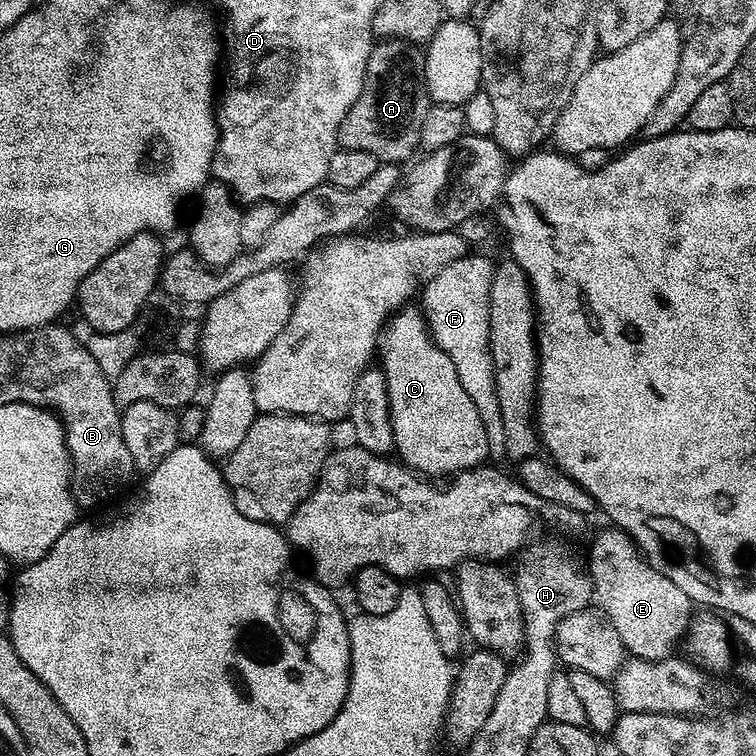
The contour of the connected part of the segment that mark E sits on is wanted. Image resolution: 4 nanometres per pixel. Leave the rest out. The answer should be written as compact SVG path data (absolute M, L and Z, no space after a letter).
M608 526L605 532L600 532L592 540L592 549L588 552L588 568L586 564L586 575L592 579L592 595L594 597L594 604L602 613L605 620L608 620L614 626L614 630L618 630L618 638L622 638L624 643L624 651L629 657L637 656L643 660L666 660L673 655L672 652L676 648L676 643L685 639L688 631L688 625L692 622L694 615L694 605L692 599L683 590L678 590L678 586L674 586L674 582L670 582L670 578L666 578L666 574L662 574L658 570L654 570L654 566L650 566L648 561L640 555L640 549L625 532L620 531L615 526Z

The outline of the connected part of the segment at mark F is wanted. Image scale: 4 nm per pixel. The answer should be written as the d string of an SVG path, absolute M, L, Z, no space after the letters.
M475 254L450 262L450 266L438 270L438 274L434 274L434 278L430 278L430 282L424 285L422 311L433 342L444 351L446 358L450 358L450 362L454 362L454 370L458 370L458 382L462 382L466 394L470 394L470 402L474 402L478 410L478 418L482 418L489 449L500 454L504 451L505 435L495 392L495 370L492 368L490 350L490 288L493 269L493 261Z

